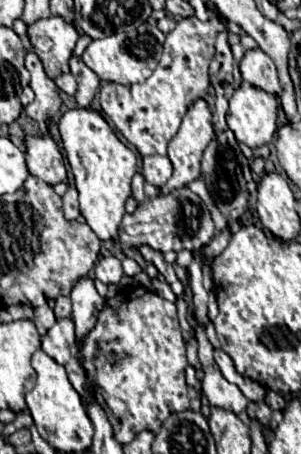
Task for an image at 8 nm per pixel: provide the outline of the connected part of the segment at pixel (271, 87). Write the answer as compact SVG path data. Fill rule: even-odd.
M260 49L246 51L240 61L240 73L242 79L252 83L254 87L260 87L272 95L282 95L276 65L272 63L272 59L268 59L268 55L264 55L264 51Z

